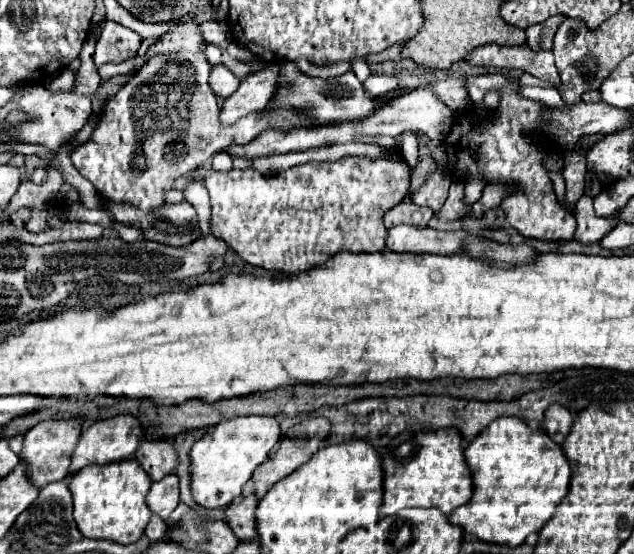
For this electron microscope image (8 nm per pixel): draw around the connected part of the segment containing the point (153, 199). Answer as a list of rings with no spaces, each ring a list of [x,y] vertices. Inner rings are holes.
[[[182,16],[180,20],[172,22],[172,28],[166,34],[162,34],[160,40],[156,40],[148,48],[146,60],[132,74],[128,84],[124,84],[120,88],[120,92],[104,104],[98,126],[92,132],[90,140],[84,144],[78,144],[70,152],[72,164],[86,180],[90,180],[94,184],[98,194],[104,194],[109,200],[117,203],[131,203],[140,212],[152,214],[162,206],[164,194],[172,190],[176,178],[194,170],[196,166],[200,166],[202,162],[212,158],[216,152],[222,152],[228,146],[244,146],[268,128],[288,132],[290,128],[300,128],[300,126],[312,128],[314,126],[312,120],[308,120],[300,114],[294,114],[290,110],[284,110],[284,112],[268,114],[268,116],[250,114],[250,116],[246,116],[246,120],[240,126],[222,128],[218,124],[218,98],[212,92],[210,82],[208,82],[212,66],[206,60],[206,56],[202,54],[202,46],[206,46],[206,44],[208,42],[202,36],[200,24],[192,16]]]

